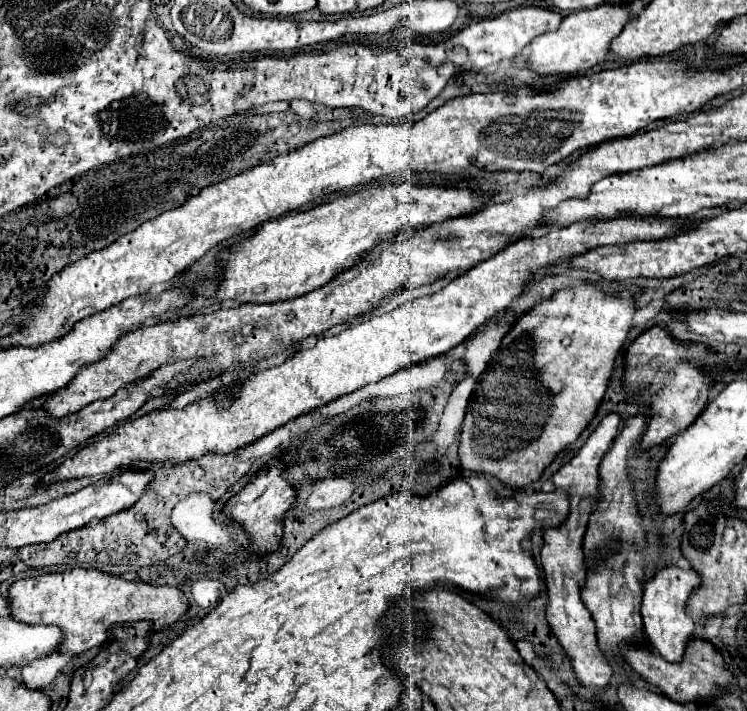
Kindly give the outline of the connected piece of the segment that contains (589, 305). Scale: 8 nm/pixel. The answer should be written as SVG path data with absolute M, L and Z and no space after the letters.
M582 281L574 289L558 291L558 293L552 295L552 299L546 299L546 301L538 303L532 311L524 313L514 323L514 327L504 335L498 351L490 357L484 373L476 381L476 387L474 387L474 393L470 397L470 403L468 403L468 409L466 409L466 417L464 417L464 423L462 423L462 433L460 433L460 447L458 447L460 467L468 469L468 471L474 471L474 473L482 473L482 475L492 475L492 477L496 477L498 481L502 481L508 487L524 487L528 483L538 481L542 477L544 469L554 461L554 457L566 445L574 443L578 439L578 435L586 429L586 425L592 421L592 417L596 413L596 407L602 401L604 391L608 387L608 379L610 379L612 369L614 369L614 359L616 359L616 355L618 355L618 351L620 351L620 347L622 347L622 343L624 343L630 327L632 327L634 311L636 311L636 305L630 299L628 291L622 291L618 295L606 295L598 285Z

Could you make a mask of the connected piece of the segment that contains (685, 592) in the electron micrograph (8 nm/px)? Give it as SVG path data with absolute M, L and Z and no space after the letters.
M676 565L660 569L652 579L644 583L644 599L642 599L642 619L644 631L656 647L656 651L670 663L678 663L684 655L684 645L692 637L694 621L686 615L686 601L694 589L702 585L700 575L694 569L680 569Z

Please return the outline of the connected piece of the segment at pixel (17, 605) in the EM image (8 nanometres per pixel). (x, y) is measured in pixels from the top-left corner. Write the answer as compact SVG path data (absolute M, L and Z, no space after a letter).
M68 569L62 573L52 573L52 575L40 575L40 577L30 577L30 579L20 579L10 587L10 607L12 607L12 617L16 621L28 623L28 625L48 625L54 623L66 631L64 645L60 645L60 653L72 651L72 653L84 653L92 647L100 647L104 643L112 641L112 629L116 625L130 625L136 621L150 621L152 623L152 633L176 623L186 611L188 611L188 599L178 587L168 587L168 585L150 585L142 581L126 581L122 577L98 571L98 569Z

